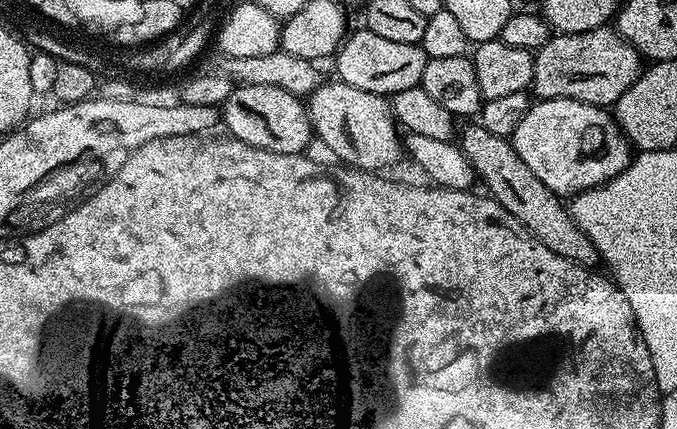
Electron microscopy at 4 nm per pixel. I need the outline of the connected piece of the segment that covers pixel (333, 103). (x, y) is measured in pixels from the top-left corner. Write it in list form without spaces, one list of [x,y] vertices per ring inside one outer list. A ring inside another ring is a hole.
[[[324,82],[319,88],[313,90],[311,96],[307,97],[306,107],[315,139],[326,142],[326,146],[334,150],[337,161],[341,165],[361,172],[376,172],[388,170],[384,168],[398,163],[400,156],[402,160],[402,140],[399,135],[396,137],[396,132],[398,133],[396,117],[392,115],[392,105],[385,97],[370,94],[366,90],[358,90],[349,84]]]

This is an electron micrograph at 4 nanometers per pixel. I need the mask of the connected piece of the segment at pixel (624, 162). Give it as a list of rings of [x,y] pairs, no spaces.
[[[570,98],[537,99],[510,139],[518,158],[561,198],[571,198],[610,182],[634,159],[632,145],[607,107]]]

